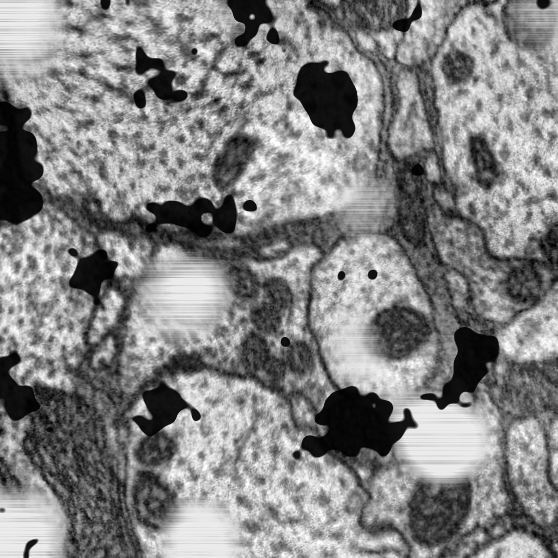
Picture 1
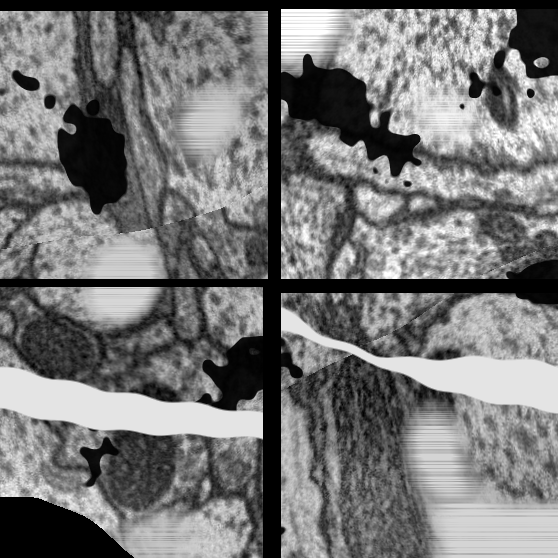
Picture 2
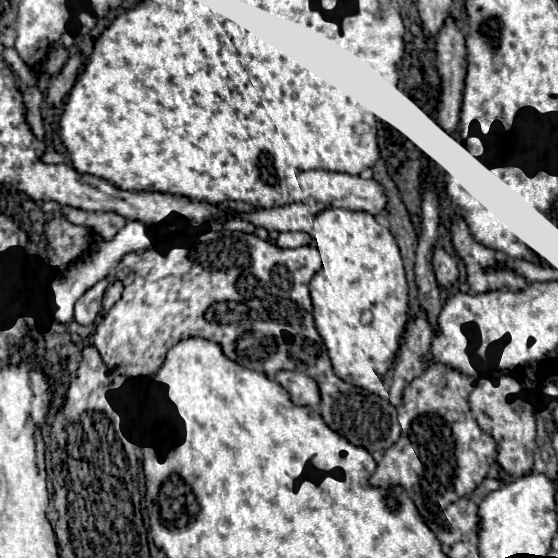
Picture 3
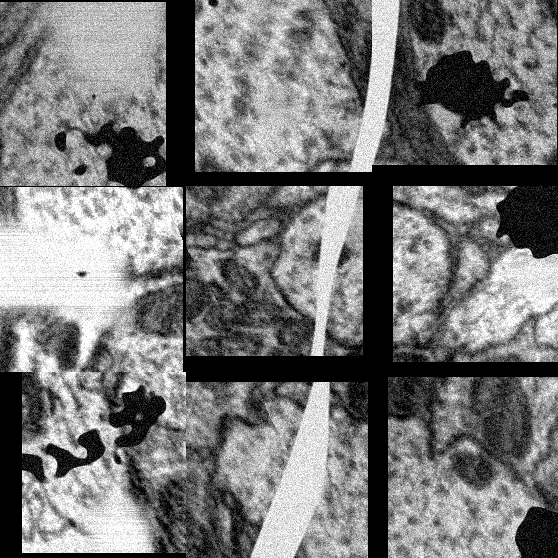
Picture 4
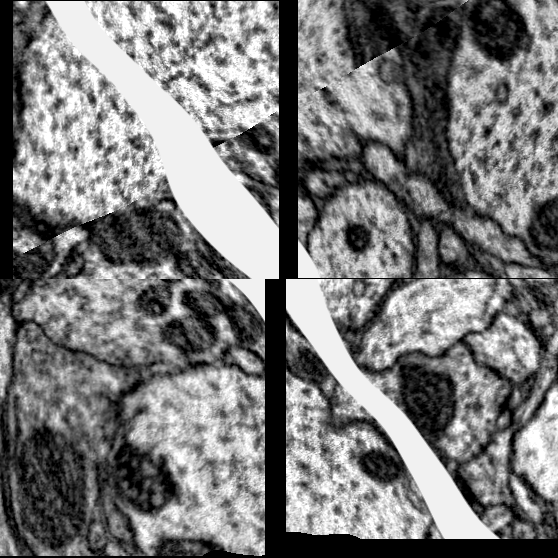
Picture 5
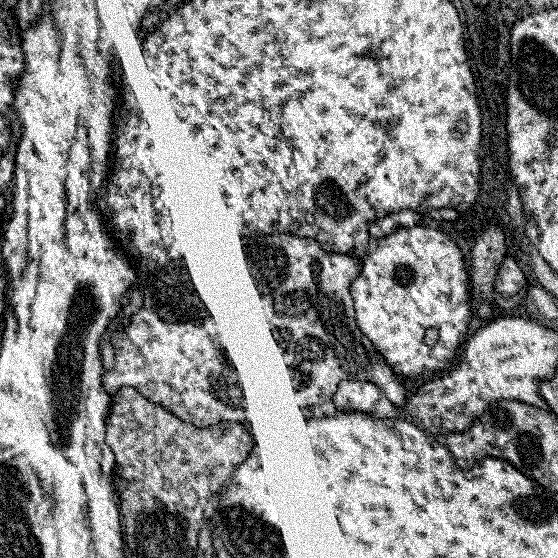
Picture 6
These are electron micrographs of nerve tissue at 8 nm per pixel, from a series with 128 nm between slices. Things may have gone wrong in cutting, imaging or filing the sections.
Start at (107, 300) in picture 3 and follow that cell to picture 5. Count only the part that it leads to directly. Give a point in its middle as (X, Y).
(74, 267)

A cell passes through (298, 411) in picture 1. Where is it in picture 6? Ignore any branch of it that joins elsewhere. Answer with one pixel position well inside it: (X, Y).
(353, 395)

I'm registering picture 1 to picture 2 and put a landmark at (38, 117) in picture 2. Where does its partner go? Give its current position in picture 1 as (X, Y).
(340, 166)

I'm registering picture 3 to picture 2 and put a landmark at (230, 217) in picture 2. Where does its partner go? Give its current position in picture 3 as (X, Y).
(480, 231)

